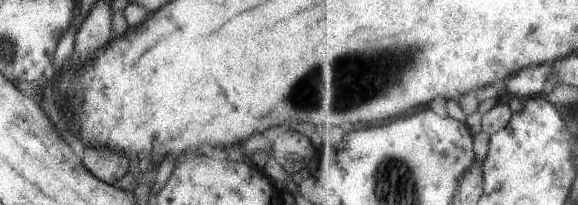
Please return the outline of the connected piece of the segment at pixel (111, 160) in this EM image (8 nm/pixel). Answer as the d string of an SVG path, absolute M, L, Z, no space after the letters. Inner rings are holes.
M84 148L81 160L95 178L110 185L130 172L129 156L111 152L109 148Z

